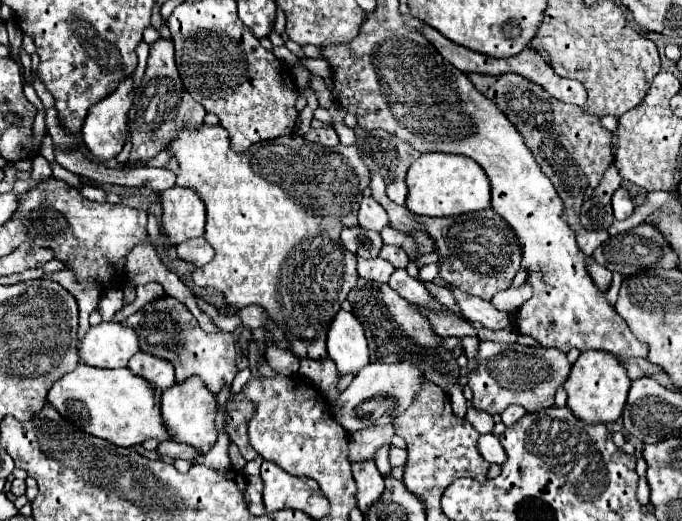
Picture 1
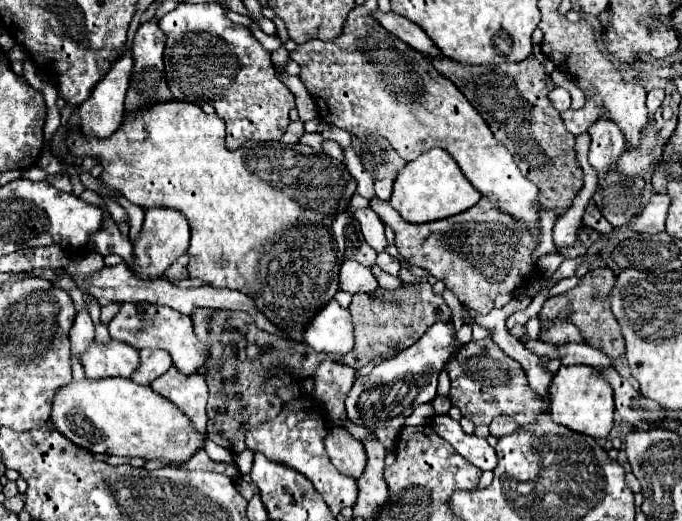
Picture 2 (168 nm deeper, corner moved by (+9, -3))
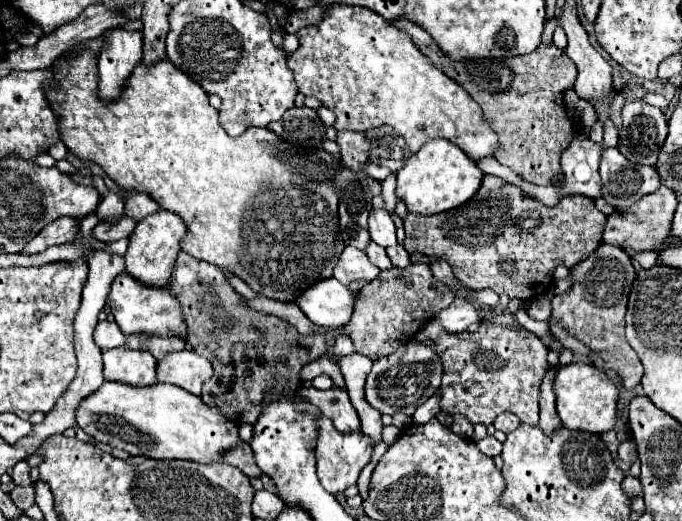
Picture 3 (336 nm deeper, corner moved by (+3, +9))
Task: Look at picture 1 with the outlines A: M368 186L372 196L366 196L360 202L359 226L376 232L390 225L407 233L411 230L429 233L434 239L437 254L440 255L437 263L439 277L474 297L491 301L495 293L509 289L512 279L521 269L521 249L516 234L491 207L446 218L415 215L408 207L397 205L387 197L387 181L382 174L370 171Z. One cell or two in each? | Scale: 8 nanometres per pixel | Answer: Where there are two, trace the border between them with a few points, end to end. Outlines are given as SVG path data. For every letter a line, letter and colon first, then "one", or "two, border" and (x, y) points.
A: two, border (372, 196), (386, 213), (389, 224)

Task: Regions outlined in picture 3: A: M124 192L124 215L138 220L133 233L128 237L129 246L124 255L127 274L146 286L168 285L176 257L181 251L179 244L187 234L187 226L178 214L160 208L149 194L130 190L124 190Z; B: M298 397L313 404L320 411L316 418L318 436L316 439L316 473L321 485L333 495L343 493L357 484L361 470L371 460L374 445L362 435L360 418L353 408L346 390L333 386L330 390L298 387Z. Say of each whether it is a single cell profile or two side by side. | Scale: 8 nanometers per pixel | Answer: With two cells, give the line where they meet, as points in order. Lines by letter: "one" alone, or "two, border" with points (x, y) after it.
A: two, border (159, 209), (150, 212), (138, 221)
B: two, border (320, 413), (324, 413), (342, 433), (359, 432)

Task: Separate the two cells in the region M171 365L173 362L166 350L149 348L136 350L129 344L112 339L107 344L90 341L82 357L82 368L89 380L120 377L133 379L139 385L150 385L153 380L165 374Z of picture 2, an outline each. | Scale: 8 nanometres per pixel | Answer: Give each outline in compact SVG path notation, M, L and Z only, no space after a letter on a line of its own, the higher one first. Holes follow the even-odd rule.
M112 339L107 344L90 341L82 357L82 368L89 380L114 377L132 379L138 366L138 350L129 344Z
M145 348L138 350L138 353L140 366L133 373L132 379L139 385L150 385L173 365L170 354L166 350Z

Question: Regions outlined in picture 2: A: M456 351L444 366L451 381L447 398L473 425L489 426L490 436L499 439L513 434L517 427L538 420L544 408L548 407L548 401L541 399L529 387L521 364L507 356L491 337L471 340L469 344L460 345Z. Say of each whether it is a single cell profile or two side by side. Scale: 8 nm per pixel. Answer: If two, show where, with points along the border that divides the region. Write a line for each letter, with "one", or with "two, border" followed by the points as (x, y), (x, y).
A: two, border (489, 425), (497, 415), (505, 414), (518, 426)

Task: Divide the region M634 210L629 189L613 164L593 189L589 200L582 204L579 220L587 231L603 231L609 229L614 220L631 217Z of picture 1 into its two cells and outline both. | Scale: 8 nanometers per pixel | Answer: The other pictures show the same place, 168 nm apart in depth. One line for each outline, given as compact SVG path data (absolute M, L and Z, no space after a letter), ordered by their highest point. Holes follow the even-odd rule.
M610 165L600 184L593 189L589 200L582 204L579 220L587 231L603 231L614 222L612 197L616 190L625 185L623 177L613 165Z
M626 185L621 186L615 191L611 200L611 205L615 220L623 221L632 216L635 205L634 201L630 198L629 189Z

